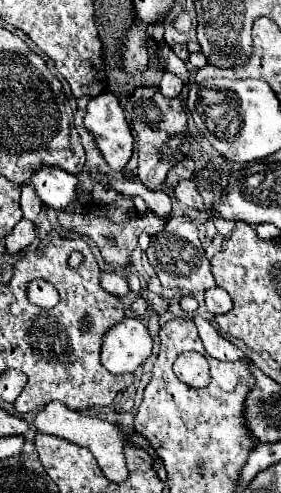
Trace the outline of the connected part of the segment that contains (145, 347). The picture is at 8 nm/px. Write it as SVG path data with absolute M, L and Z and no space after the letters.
M125 318L103 338L101 366L113 376L133 374L151 354L151 336L137 318Z

